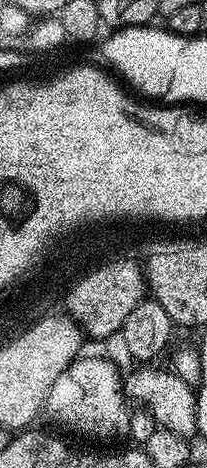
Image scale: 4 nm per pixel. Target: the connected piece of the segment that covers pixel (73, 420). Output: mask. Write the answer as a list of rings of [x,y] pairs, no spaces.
[[[79,357],[72,362],[66,372],[51,386],[46,403],[47,413],[50,412],[58,423],[90,436],[112,438],[118,434],[125,435],[129,428],[130,410],[129,407],[126,408],[127,401],[122,376],[119,376],[115,366],[108,361],[84,357]]]

